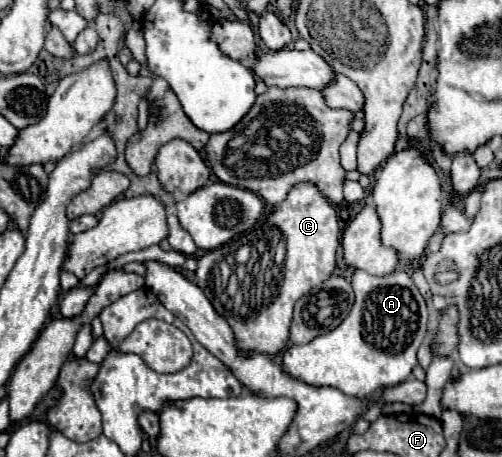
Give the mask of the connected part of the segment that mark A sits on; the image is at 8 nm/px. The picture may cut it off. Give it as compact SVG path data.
M355 270L351 286L355 292L355 302L349 316L335 330L311 340L309 344L287 348L283 352L283 368L307 384L329 384L351 396L373 396L377 390L401 384L411 376L417 366L417 350L427 332L429 314L423 296L405 270L395 270L389 276L371 276L363 270Z

